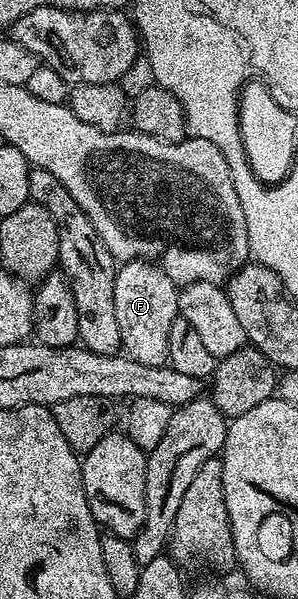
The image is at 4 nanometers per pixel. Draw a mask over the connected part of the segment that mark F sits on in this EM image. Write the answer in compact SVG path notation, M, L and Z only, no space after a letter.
M130 259L118 266L115 277L115 321L119 321L119 333L121 334L121 346L124 354L128 355L130 359L139 361L143 365L166 366L169 358L171 325L179 318L177 310L178 290L178 284L173 283L152 261Z

